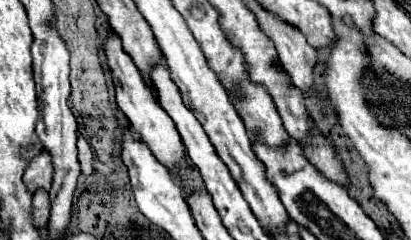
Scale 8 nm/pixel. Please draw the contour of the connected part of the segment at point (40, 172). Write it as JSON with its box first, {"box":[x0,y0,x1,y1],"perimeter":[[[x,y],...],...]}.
{"box":[24,151,52,193],"perimeter":[[[42,151],[38,157],[34,157],[32,163],[28,163],[24,171],[24,185],[30,193],[36,191],[48,191],[52,185],[52,161],[46,151]]]}

